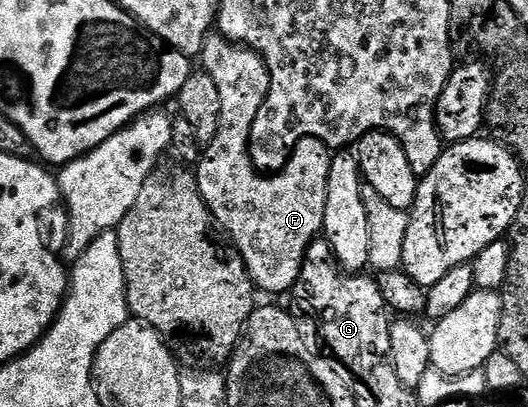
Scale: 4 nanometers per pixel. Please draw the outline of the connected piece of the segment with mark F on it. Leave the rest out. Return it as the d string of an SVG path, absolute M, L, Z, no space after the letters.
M211 35L201 49L199 64L204 73L215 79L215 87L219 87L221 108L219 131L212 143L204 146L195 166L197 186L203 195L203 203L207 203L209 214L219 226L220 232L225 232L233 240L230 242L244 260L254 286L260 292L263 290L273 295L288 294L298 281L311 242L318 240L325 228L331 150L321 141L306 139L296 145L281 172L272 175L258 173L253 167L252 157L249 156L249 136L251 123L255 123L255 115L259 115L259 107L263 107L269 94L269 68L265 65L264 56L244 44L228 41L220 35Z

